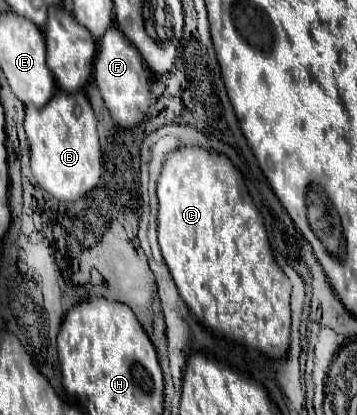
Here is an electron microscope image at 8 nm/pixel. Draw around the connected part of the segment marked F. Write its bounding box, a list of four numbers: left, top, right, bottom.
[94,26,150,128]

